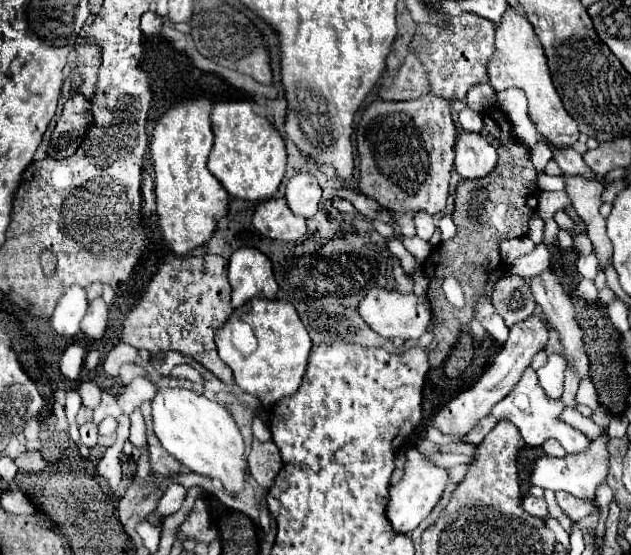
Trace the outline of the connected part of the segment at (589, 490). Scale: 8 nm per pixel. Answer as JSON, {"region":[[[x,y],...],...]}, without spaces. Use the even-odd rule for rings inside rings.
{"region":[[[603,434],[597,440],[591,442],[591,448],[581,454],[565,454],[563,458],[553,458],[553,456],[543,456],[533,464],[531,470],[531,484],[541,486],[547,490],[565,490],[577,498],[583,500],[593,500],[595,498],[595,488],[605,482],[609,474],[609,436]]]}

